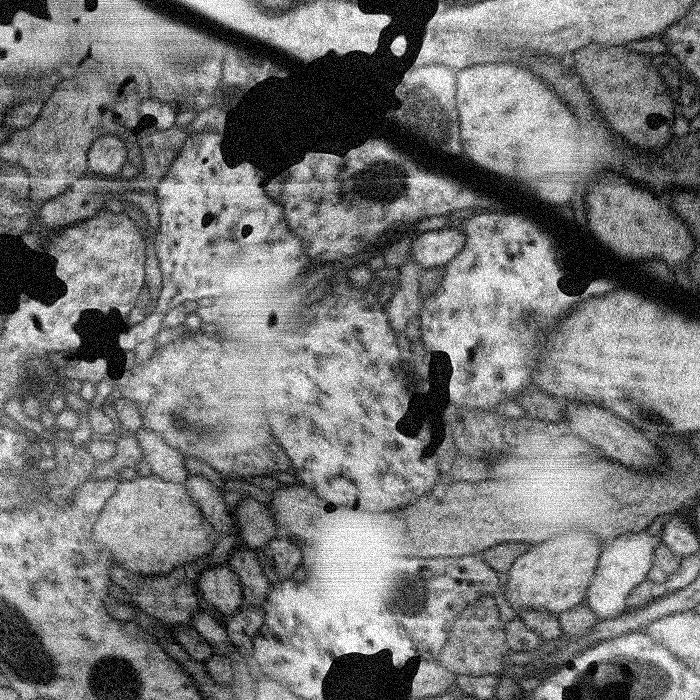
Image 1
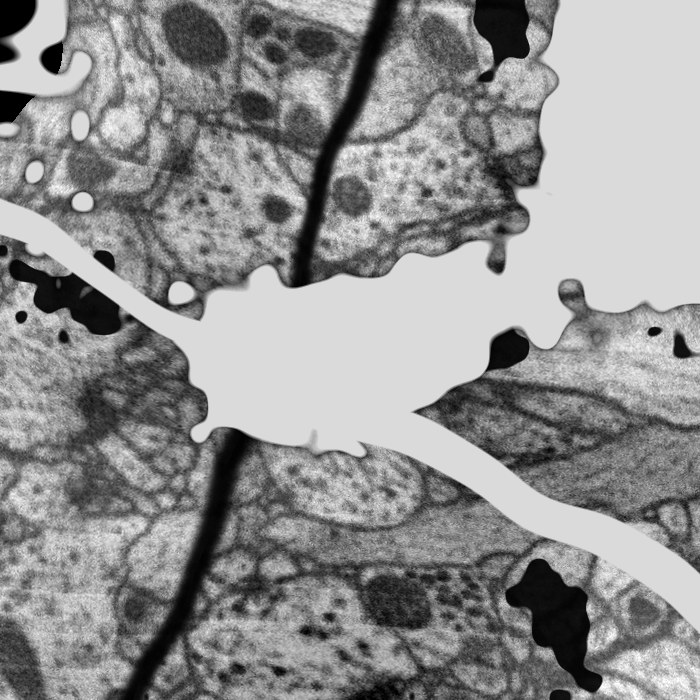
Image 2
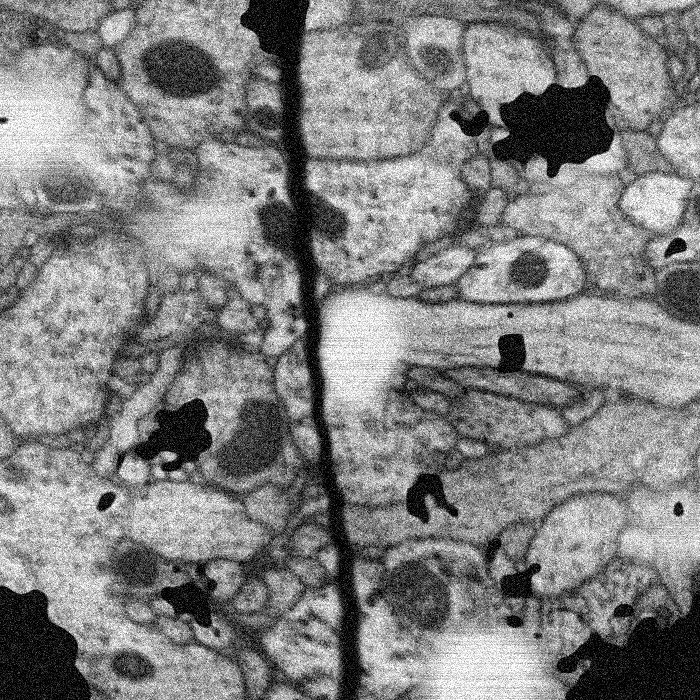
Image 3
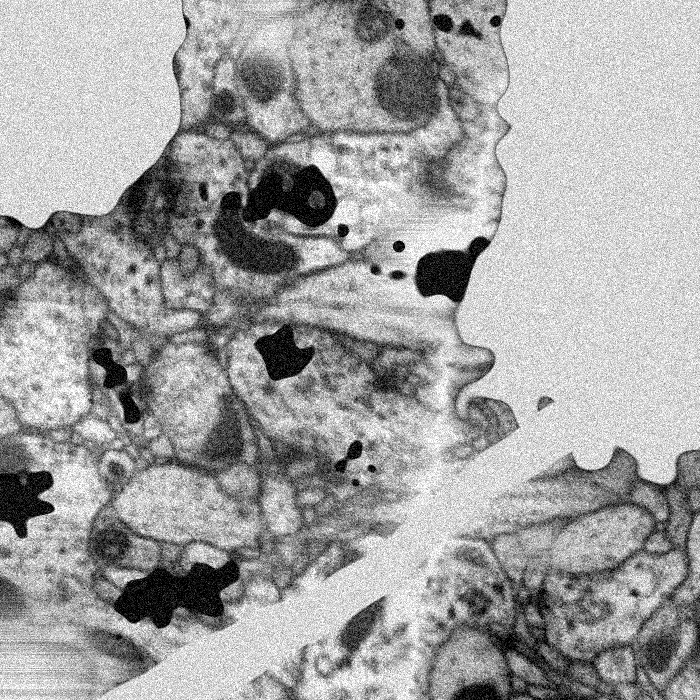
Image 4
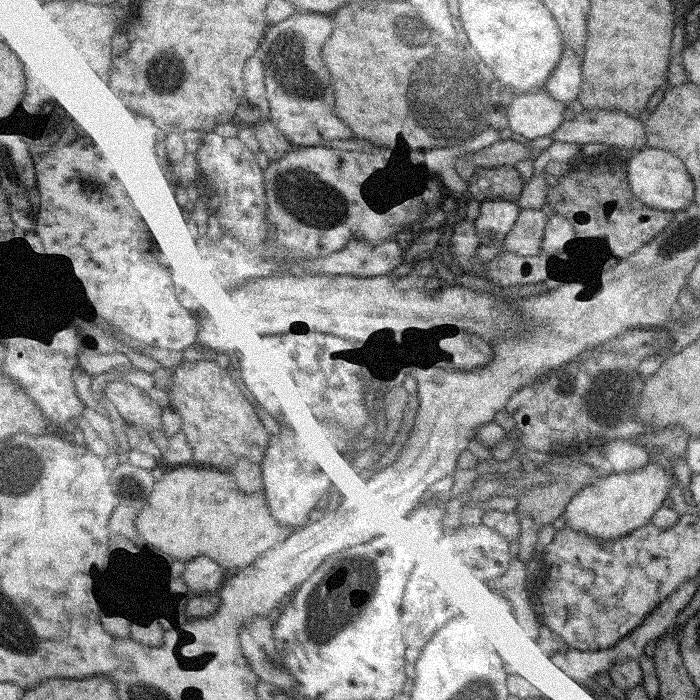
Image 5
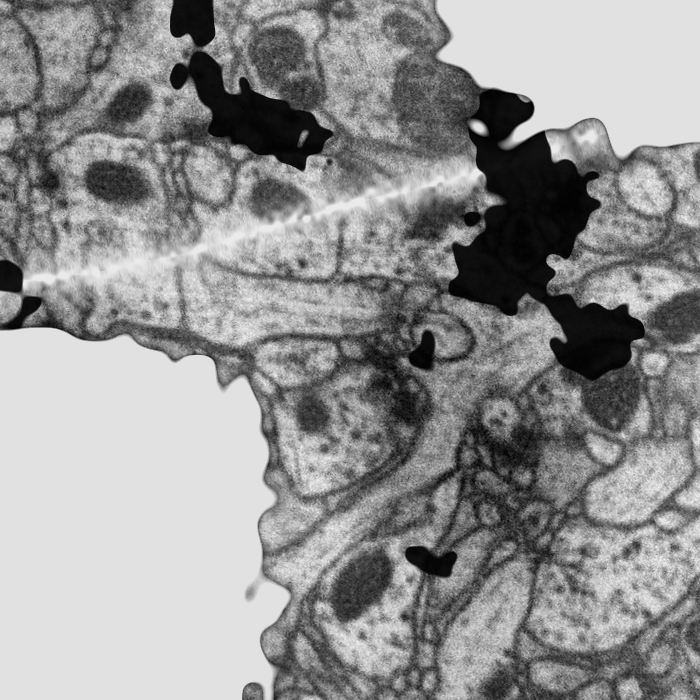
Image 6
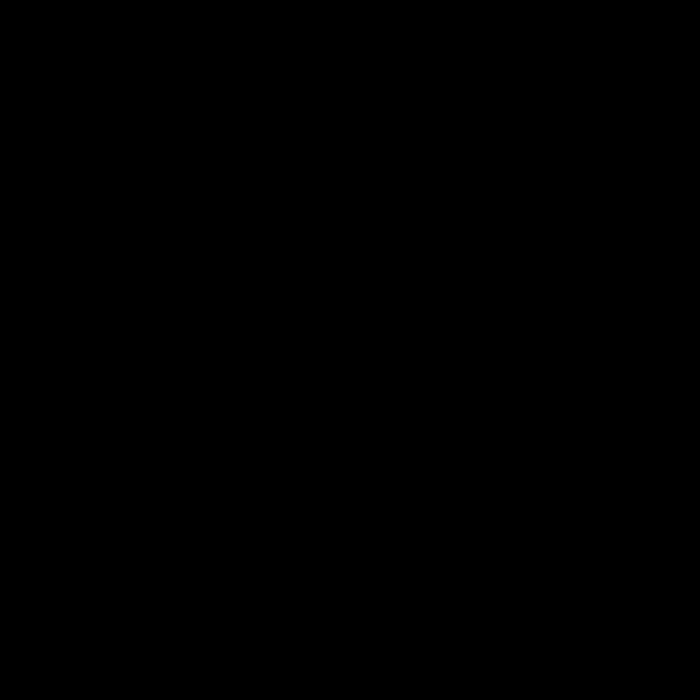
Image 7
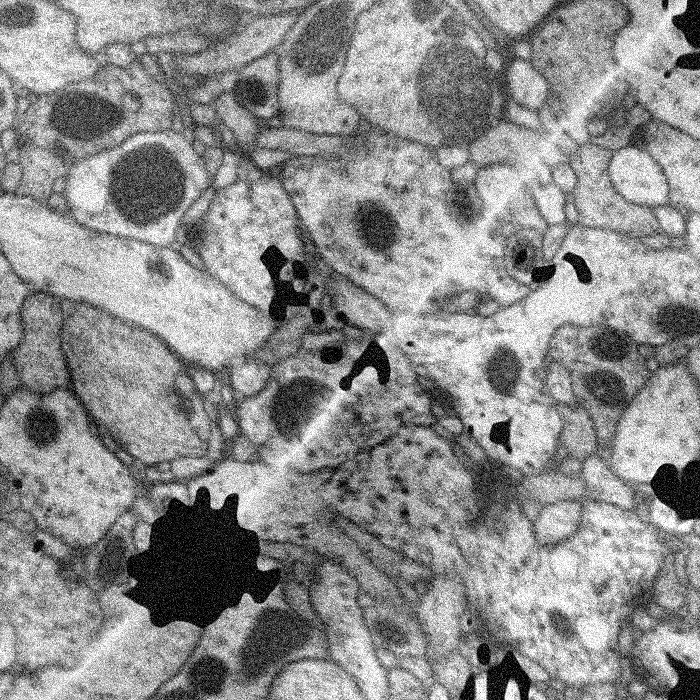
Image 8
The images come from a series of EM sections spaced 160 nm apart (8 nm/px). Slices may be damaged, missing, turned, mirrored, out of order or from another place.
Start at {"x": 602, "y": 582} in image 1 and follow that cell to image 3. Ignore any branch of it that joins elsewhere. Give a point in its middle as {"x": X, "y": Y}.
{"x": 636, "y": 543}

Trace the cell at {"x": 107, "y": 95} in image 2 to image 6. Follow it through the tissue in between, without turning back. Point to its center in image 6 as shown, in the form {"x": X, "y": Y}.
{"x": 66, "y": 36}

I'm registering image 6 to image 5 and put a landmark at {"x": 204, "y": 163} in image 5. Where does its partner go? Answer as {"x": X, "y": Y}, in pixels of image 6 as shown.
{"x": 184, "y": 175}

